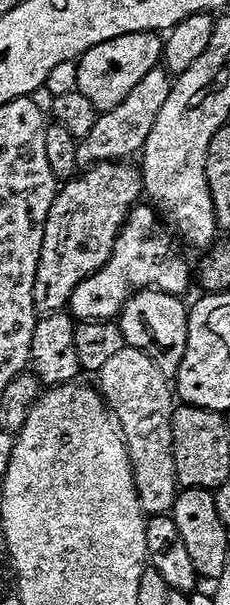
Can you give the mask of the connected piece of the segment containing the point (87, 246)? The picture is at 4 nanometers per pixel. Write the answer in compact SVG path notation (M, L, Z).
M95 162L68 179L53 197L35 272L33 309L38 315L64 311L71 292L111 256L125 217L143 194L138 171L125 165L129 164Z

